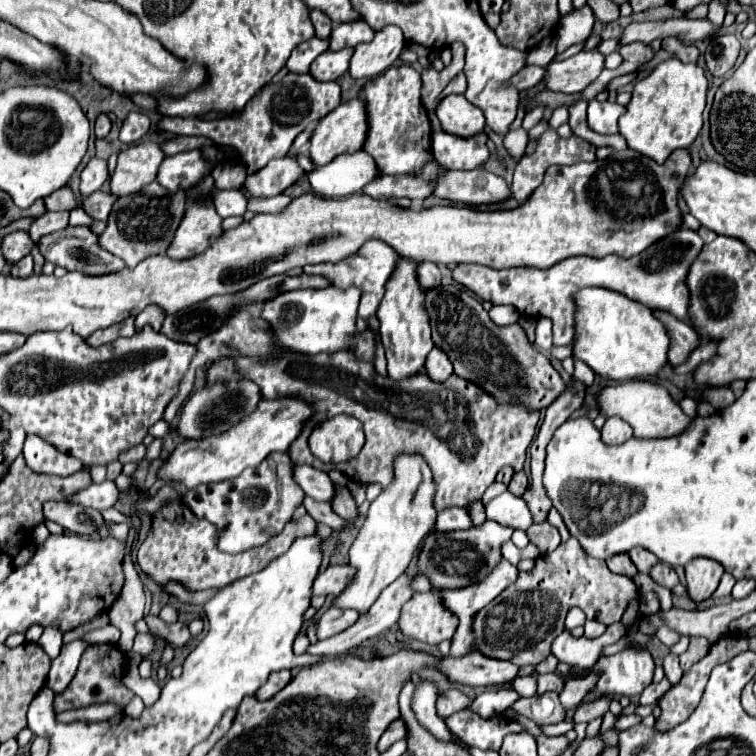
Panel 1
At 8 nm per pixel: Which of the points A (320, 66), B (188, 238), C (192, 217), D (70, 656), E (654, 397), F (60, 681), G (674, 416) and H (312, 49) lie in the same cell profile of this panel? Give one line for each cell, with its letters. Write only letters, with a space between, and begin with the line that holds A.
A
B C
D F
E G
H

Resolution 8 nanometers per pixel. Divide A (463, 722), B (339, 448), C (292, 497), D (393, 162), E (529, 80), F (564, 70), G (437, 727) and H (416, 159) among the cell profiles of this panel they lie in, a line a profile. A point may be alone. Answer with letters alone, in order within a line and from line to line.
A
B
C
D H
E
F
G

